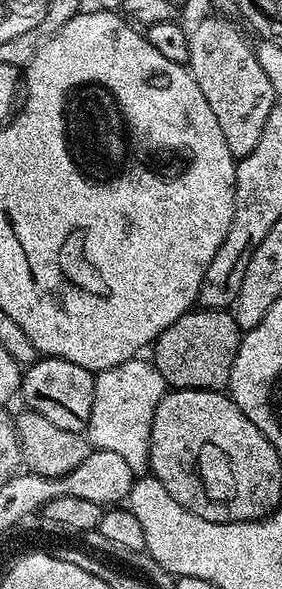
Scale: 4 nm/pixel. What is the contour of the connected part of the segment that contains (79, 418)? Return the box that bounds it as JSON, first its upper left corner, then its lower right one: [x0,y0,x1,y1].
[20,356,95,432]

